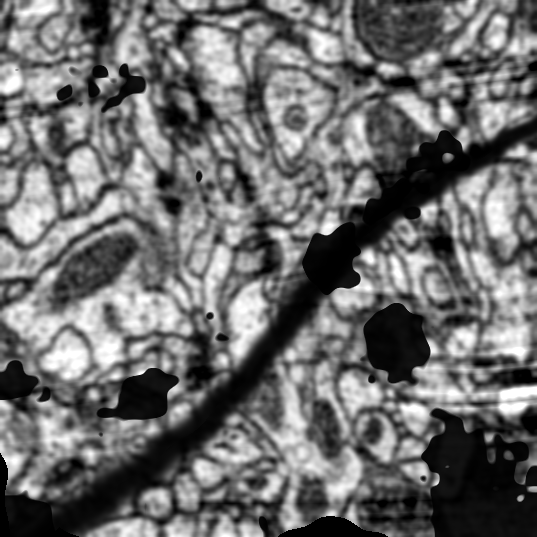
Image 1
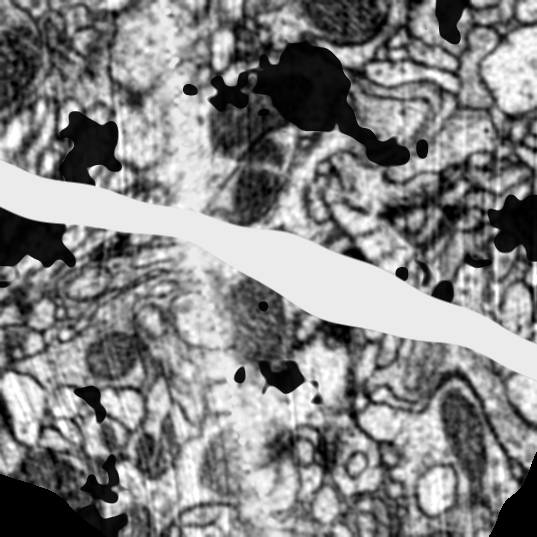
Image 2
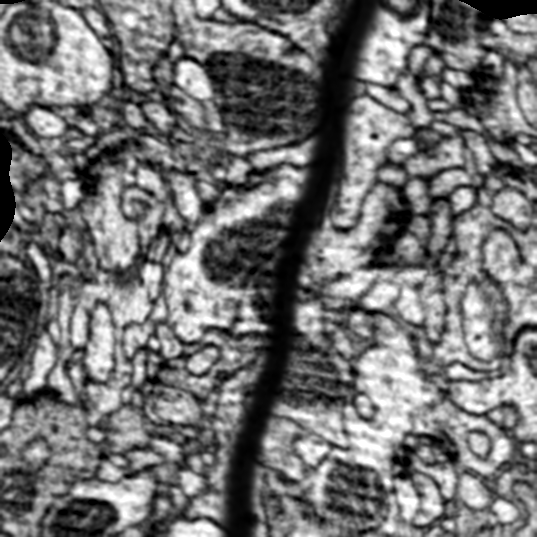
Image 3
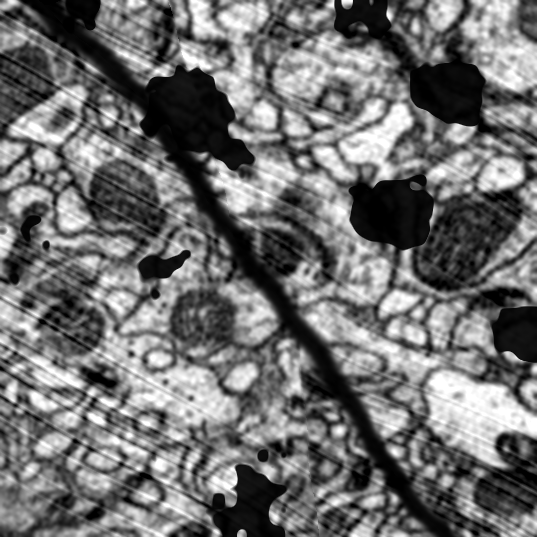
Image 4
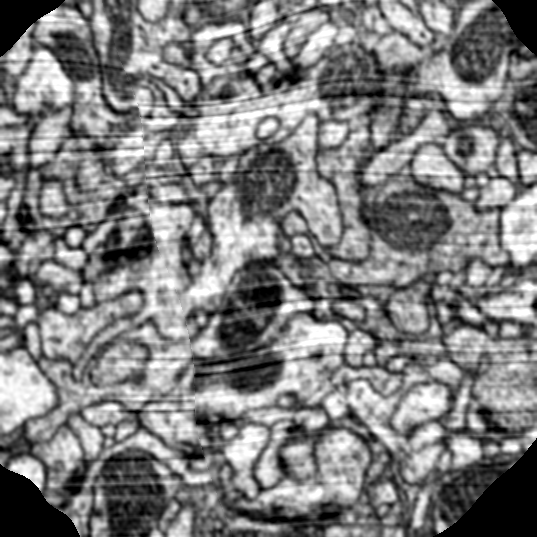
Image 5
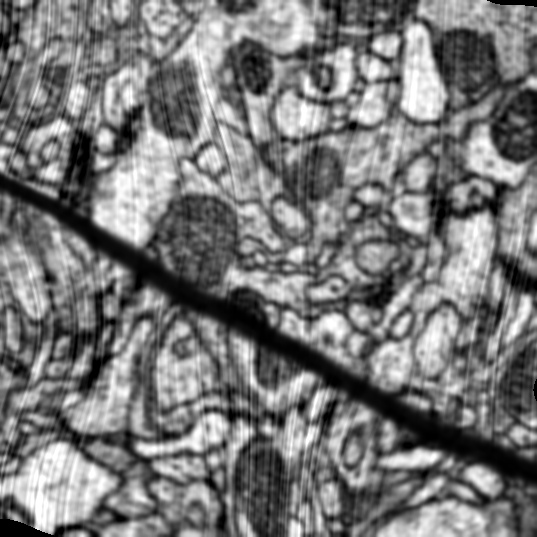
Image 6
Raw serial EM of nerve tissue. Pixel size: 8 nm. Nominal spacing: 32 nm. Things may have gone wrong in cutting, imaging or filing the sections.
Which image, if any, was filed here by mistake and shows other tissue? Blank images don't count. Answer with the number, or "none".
none

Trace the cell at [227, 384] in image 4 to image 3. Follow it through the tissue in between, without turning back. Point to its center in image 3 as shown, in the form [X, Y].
[360, 322]

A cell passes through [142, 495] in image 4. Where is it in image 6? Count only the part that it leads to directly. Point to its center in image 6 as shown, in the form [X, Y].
[16, 162]

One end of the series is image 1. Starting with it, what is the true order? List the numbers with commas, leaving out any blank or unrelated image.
1, 6, 2, 3, 5, 4

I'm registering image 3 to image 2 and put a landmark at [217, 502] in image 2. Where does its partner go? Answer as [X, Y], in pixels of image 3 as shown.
[355, 536]

